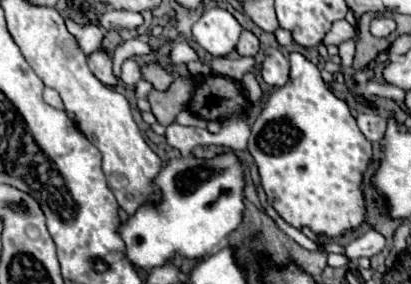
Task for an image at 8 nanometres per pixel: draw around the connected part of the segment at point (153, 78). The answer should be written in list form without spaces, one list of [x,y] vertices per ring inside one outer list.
[[[147,64],[141,68],[141,72],[143,72],[143,78],[149,80],[157,90],[167,90],[167,86],[173,80],[173,76],[159,64]]]

